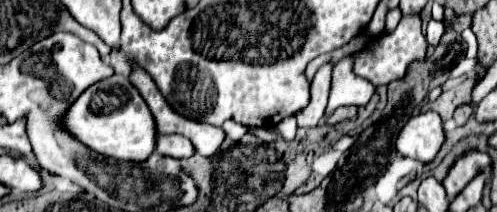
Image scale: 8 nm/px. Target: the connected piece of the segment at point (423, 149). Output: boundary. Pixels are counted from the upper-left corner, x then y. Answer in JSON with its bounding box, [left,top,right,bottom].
[396,112,446,162]

